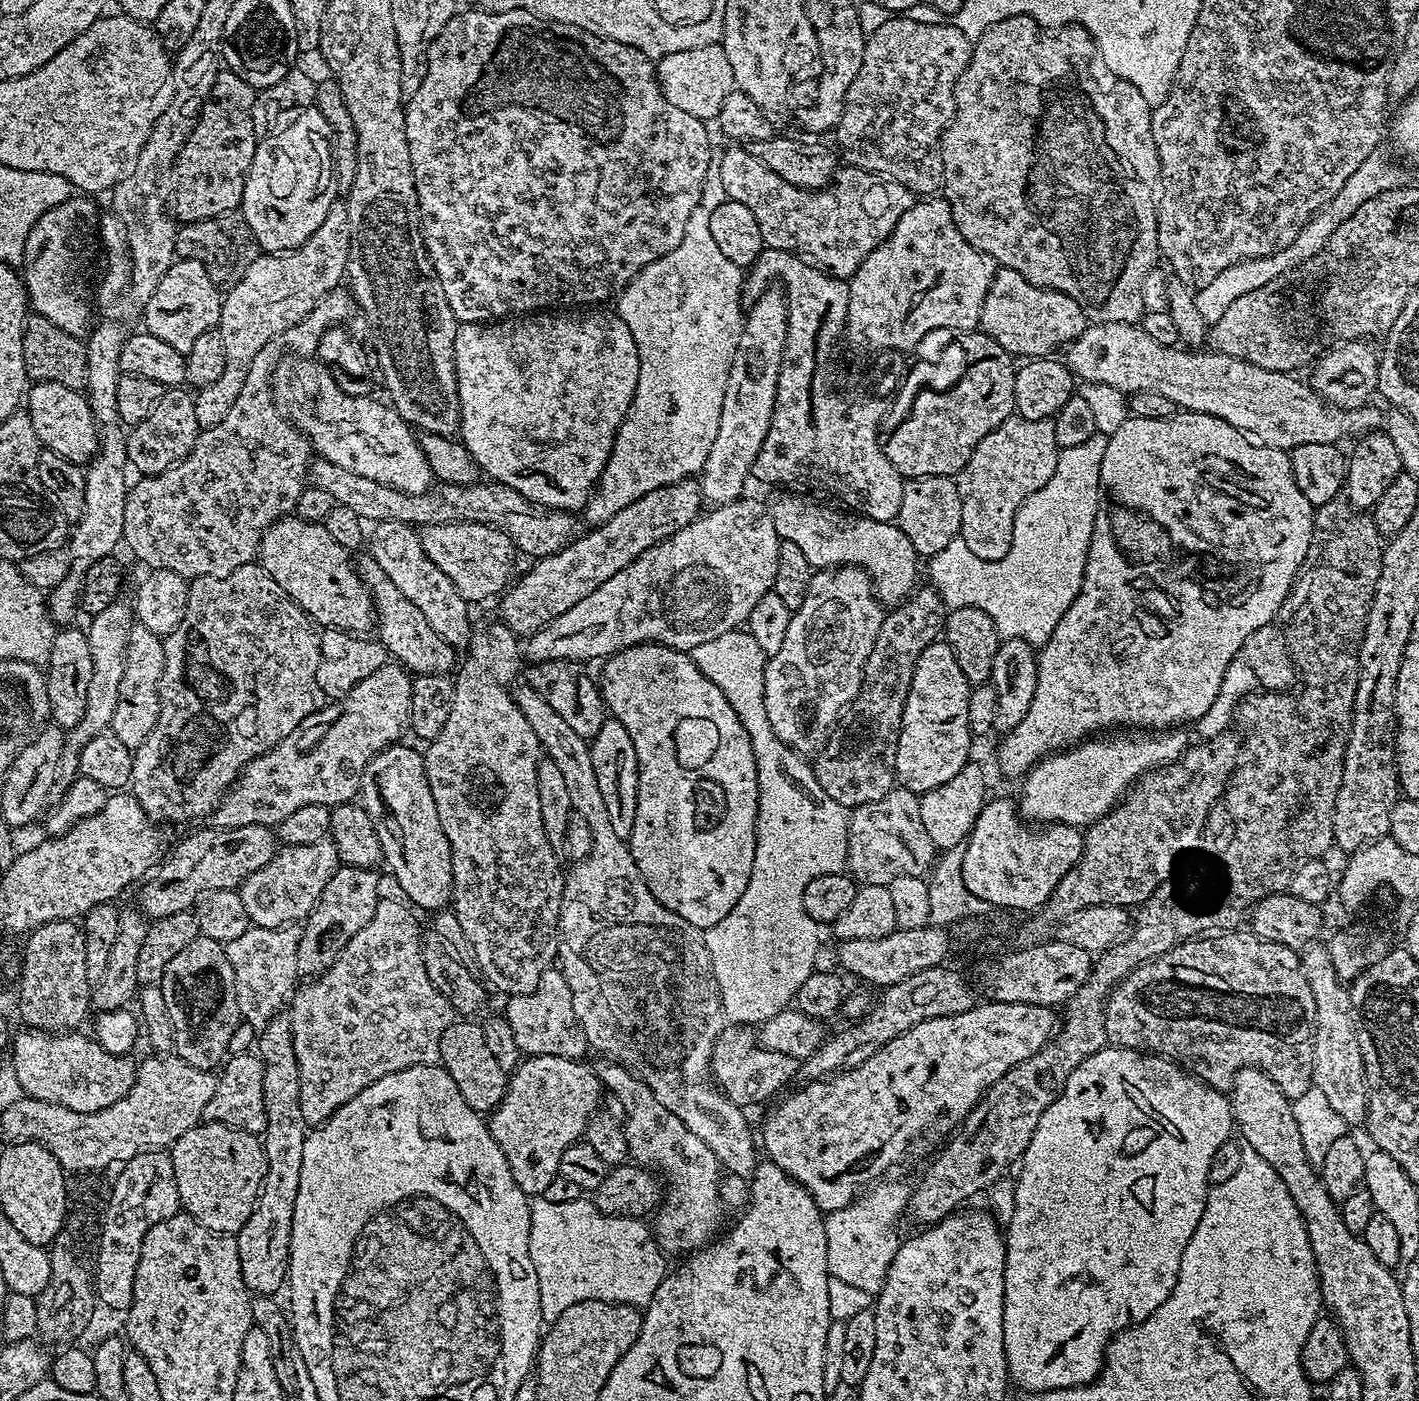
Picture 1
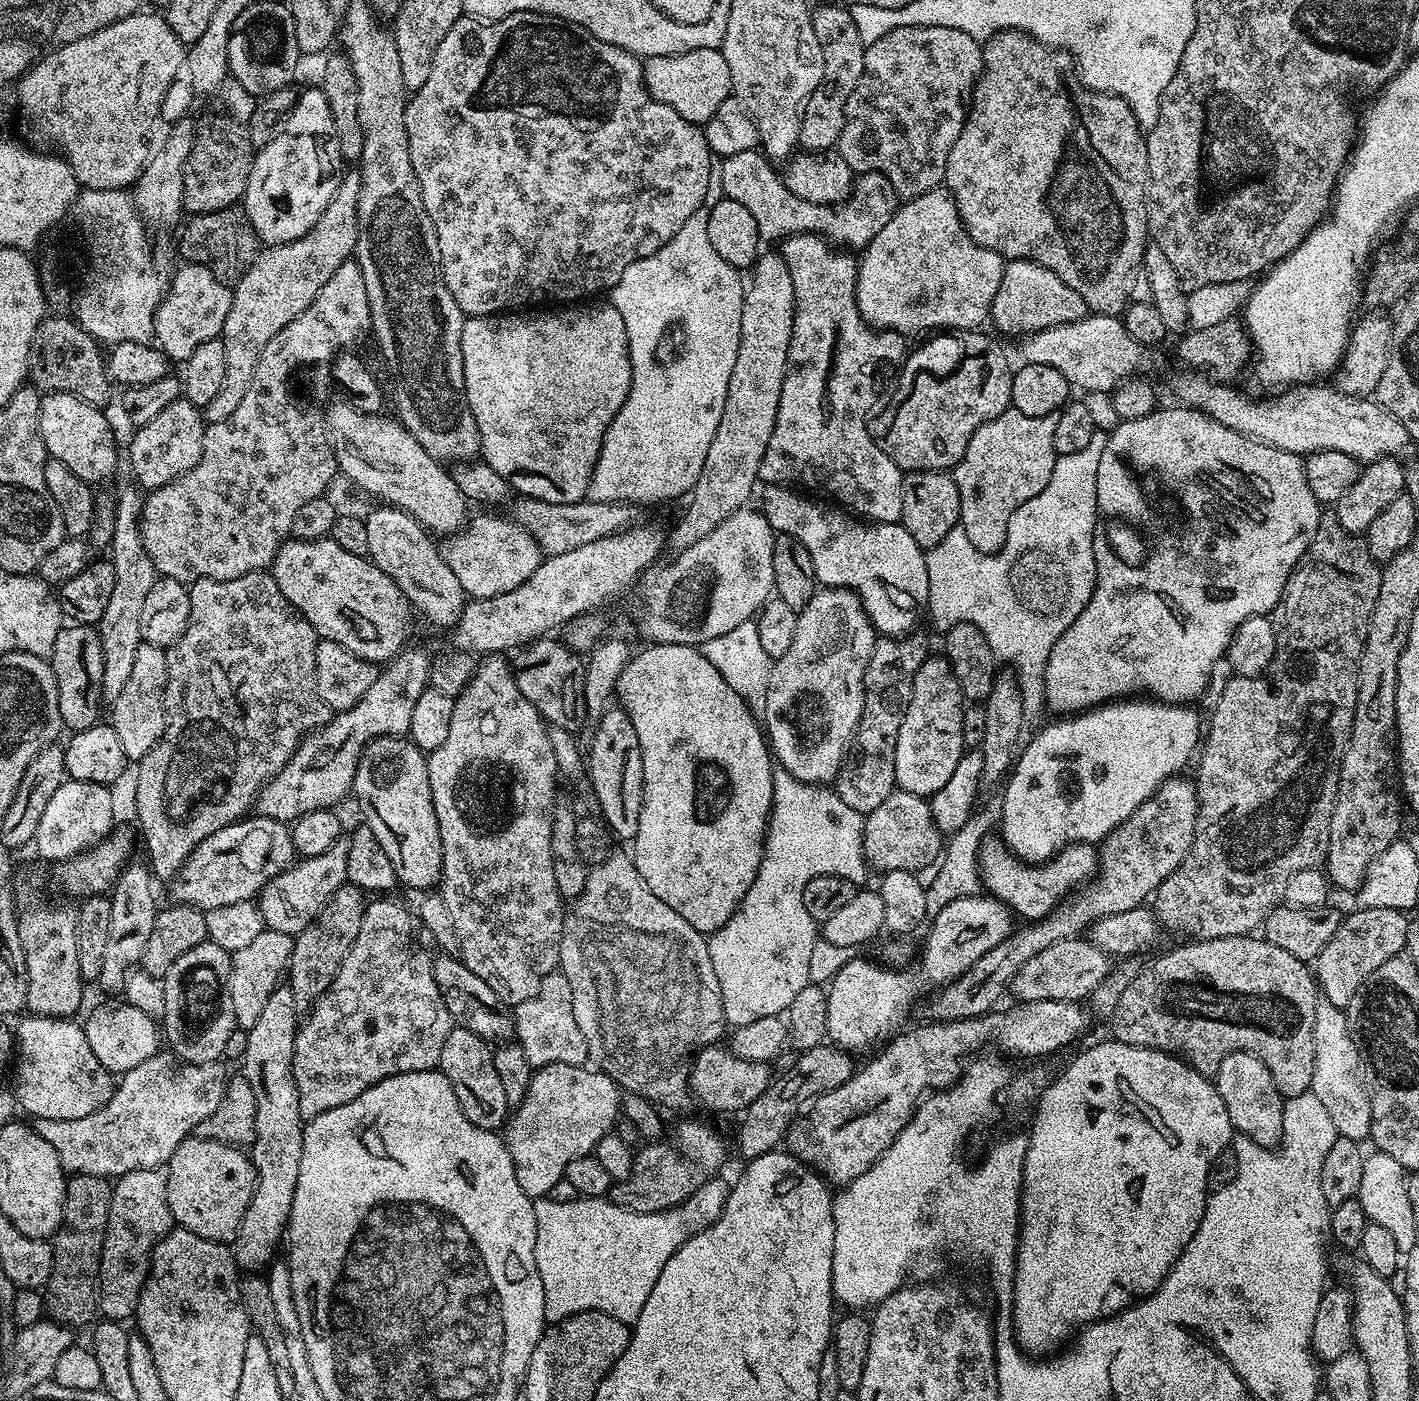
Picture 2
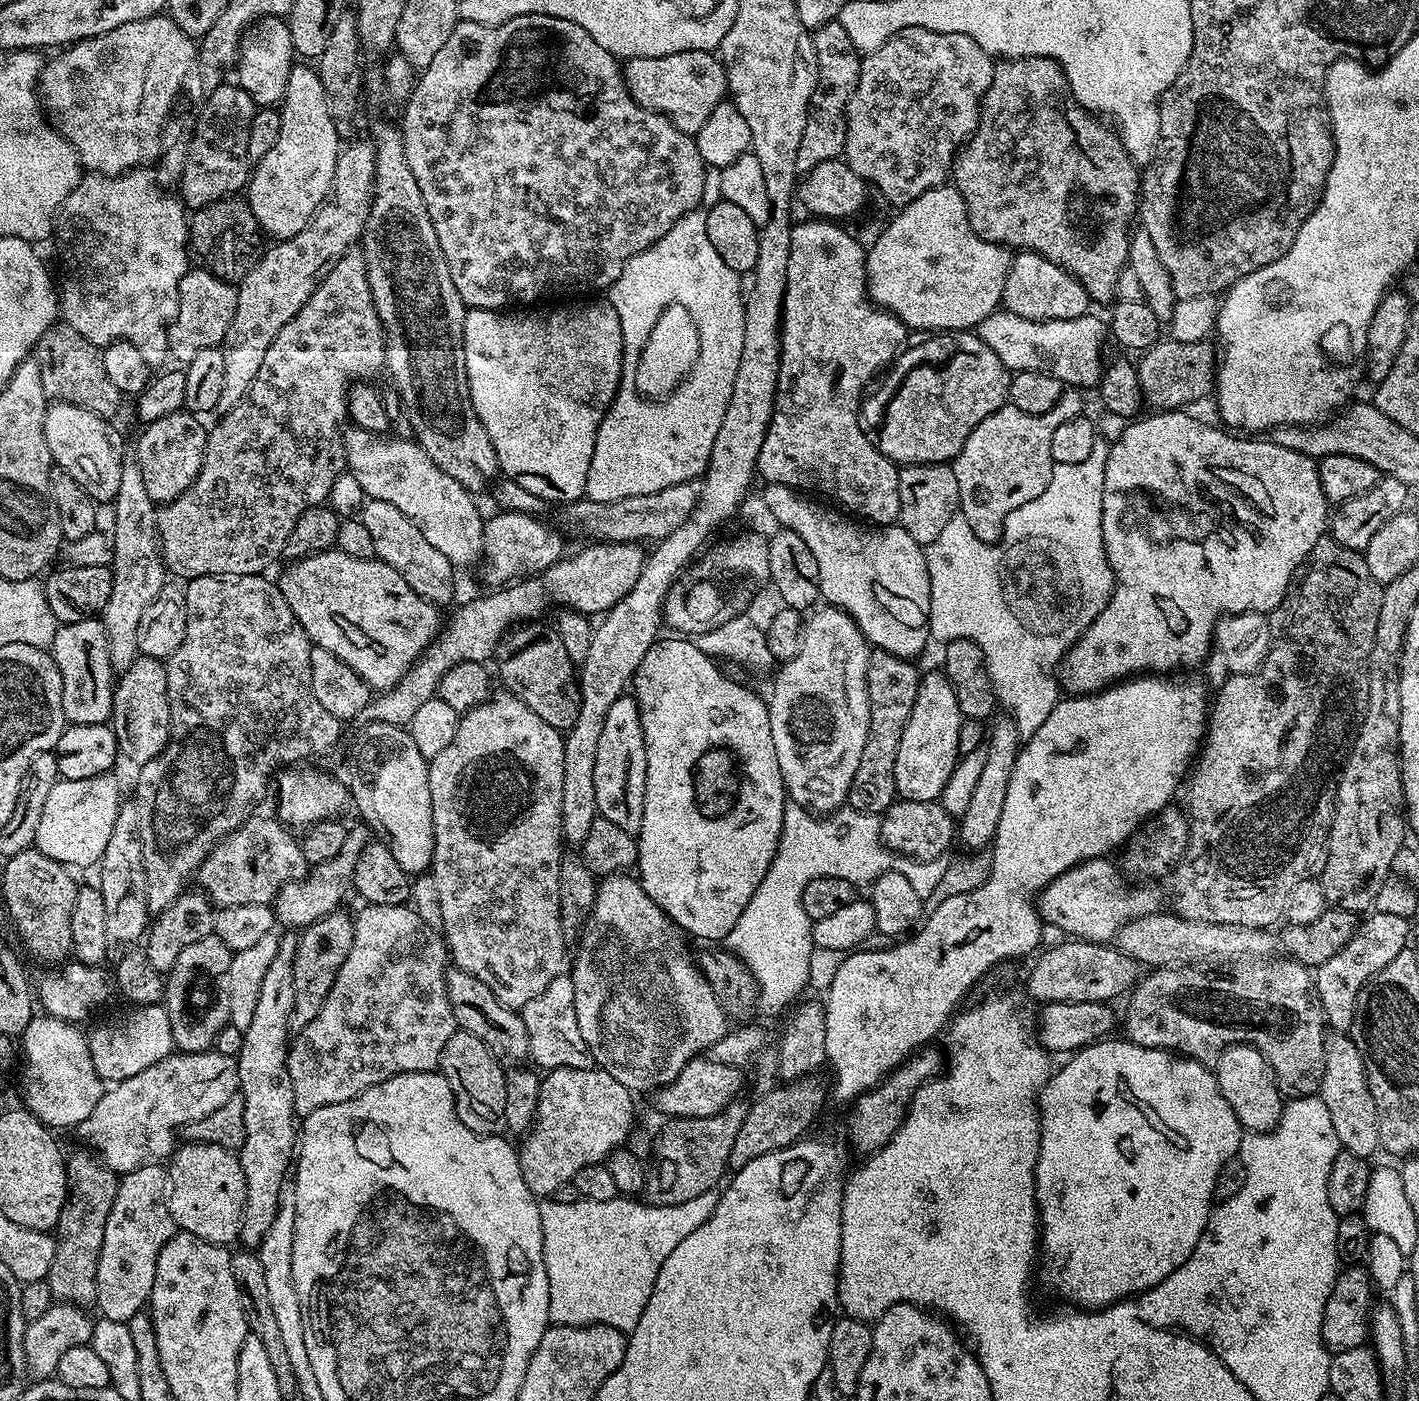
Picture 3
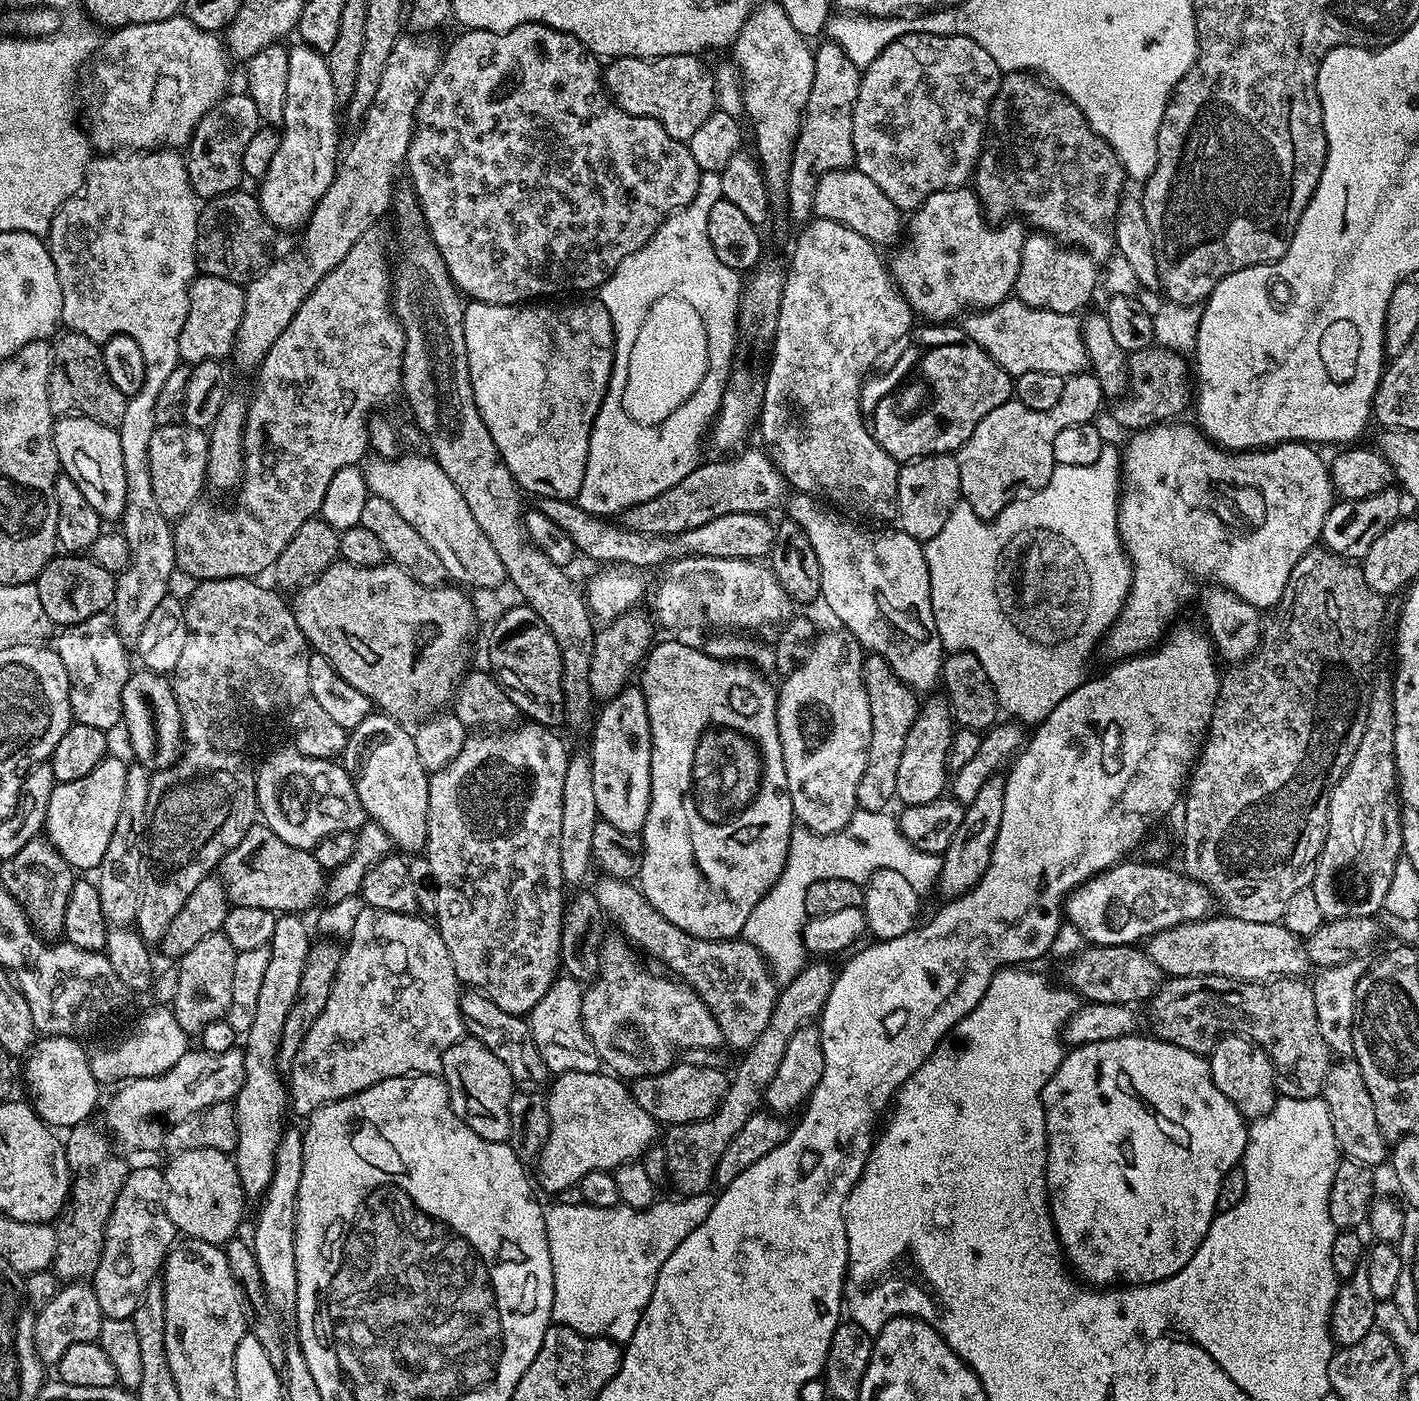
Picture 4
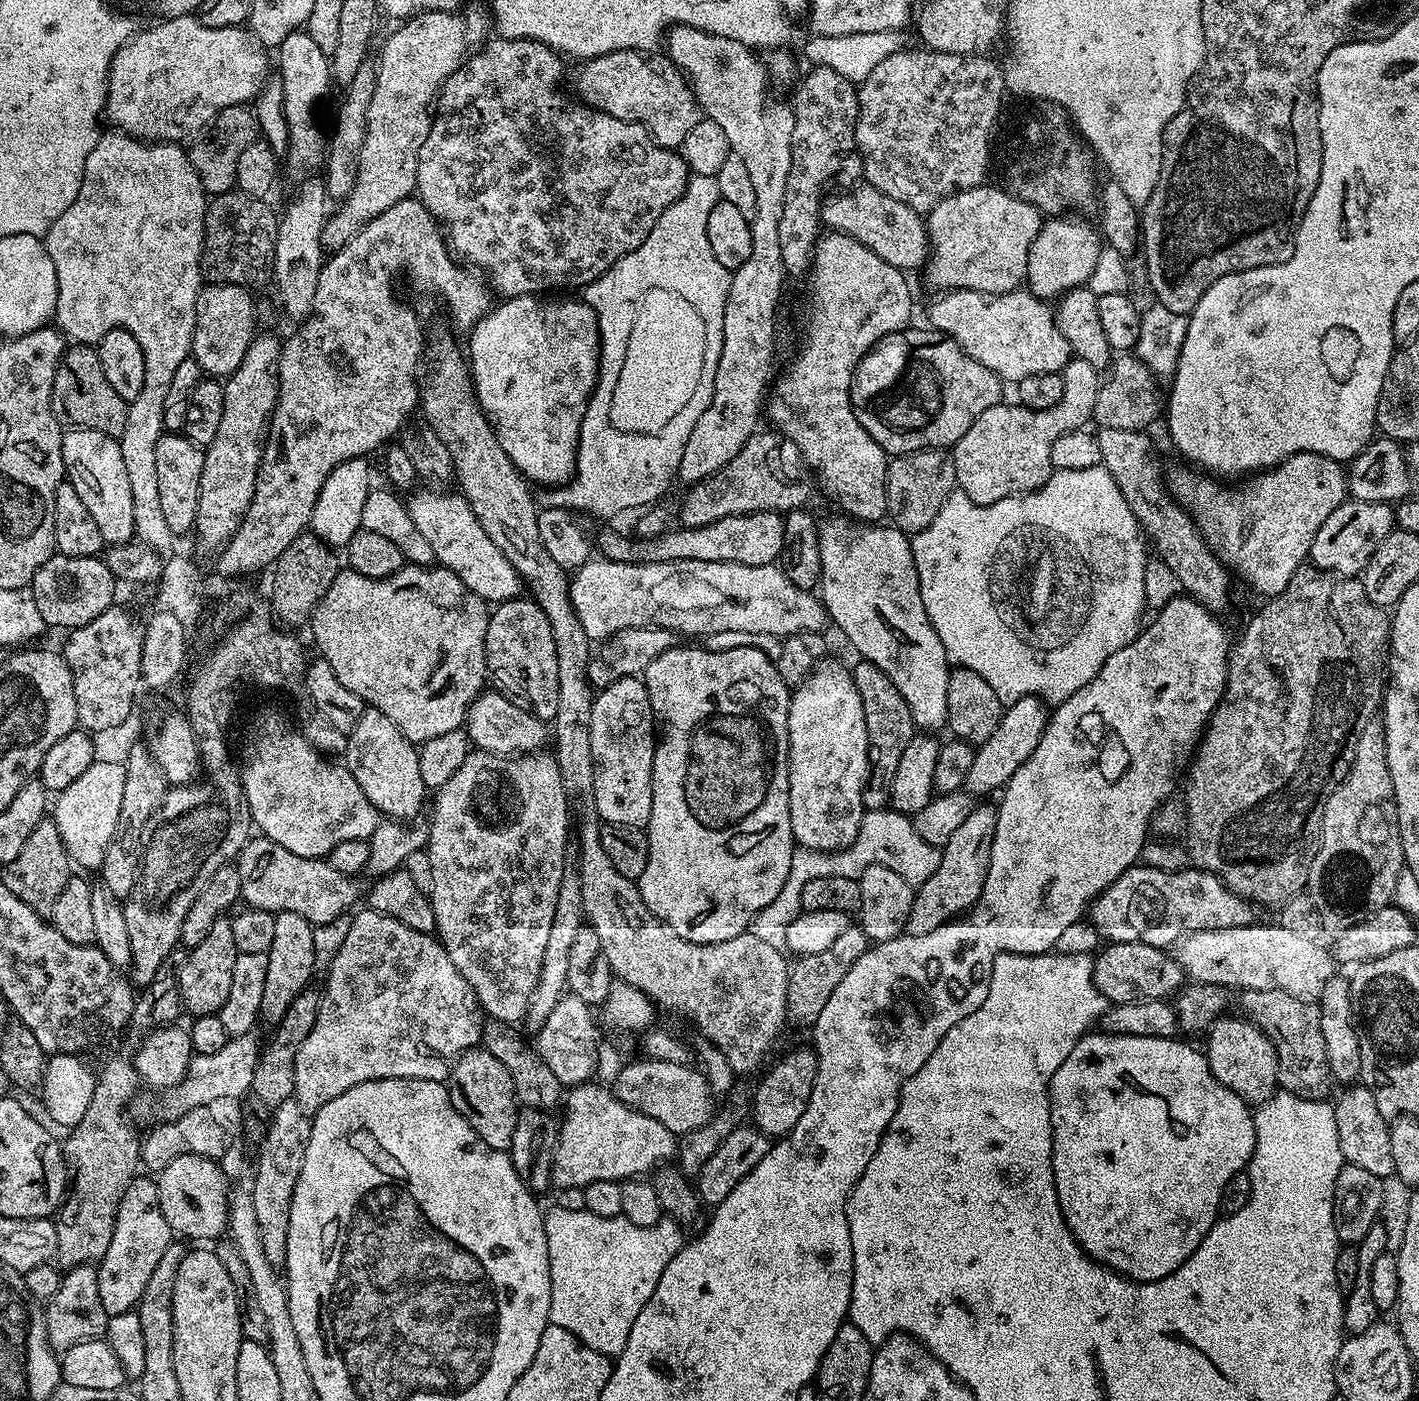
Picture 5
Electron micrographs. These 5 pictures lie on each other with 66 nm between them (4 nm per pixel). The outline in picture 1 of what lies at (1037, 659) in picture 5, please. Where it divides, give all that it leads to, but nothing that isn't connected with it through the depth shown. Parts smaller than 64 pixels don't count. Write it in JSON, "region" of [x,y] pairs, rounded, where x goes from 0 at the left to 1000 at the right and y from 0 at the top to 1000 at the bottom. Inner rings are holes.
{"region":[[[773,310],[765,313],[763,318],[747,320],[743,338],[740,338],[740,344],[726,353],[715,370],[715,384],[709,398],[689,398],[689,395],[684,395],[684,390],[681,390],[681,387],[676,384],[669,387],[667,393],[661,393],[661,395],[656,397],[653,400],[654,408],[657,410],[655,417],[665,428],[666,435],[686,433],[689,435],[695,435],[708,457],[724,457],[728,461],[735,461],[741,455],[743,447],[746,447],[748,438],[754,435],[757,427],[760,427],[761,423],[772,366],[777,362],[775,333],[780,318],[781,311]]]}

